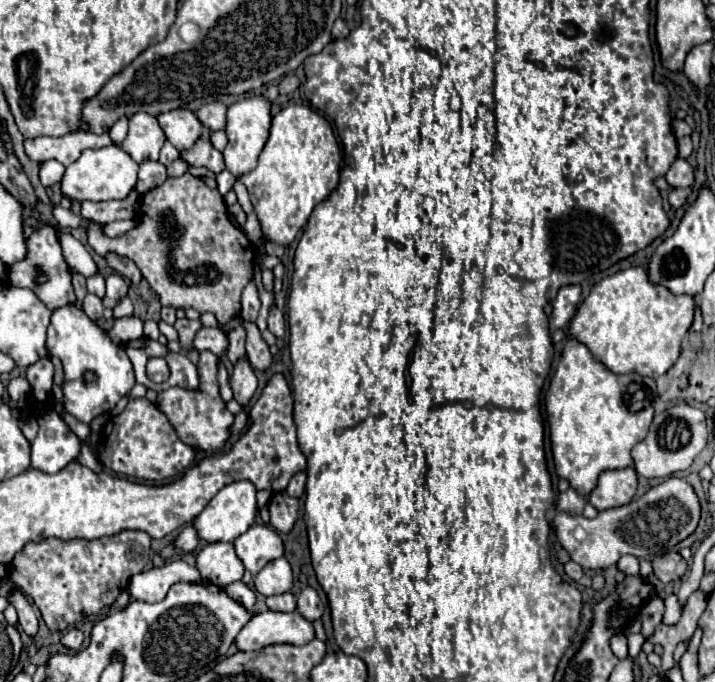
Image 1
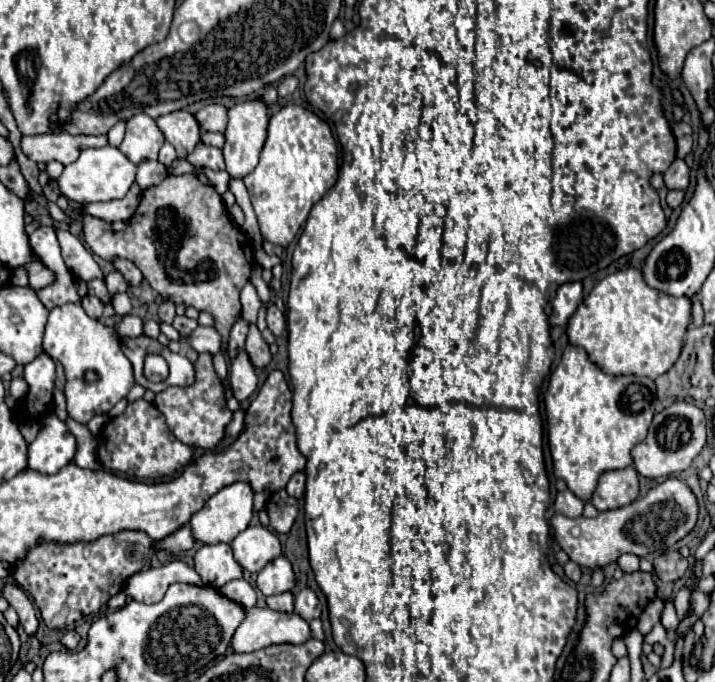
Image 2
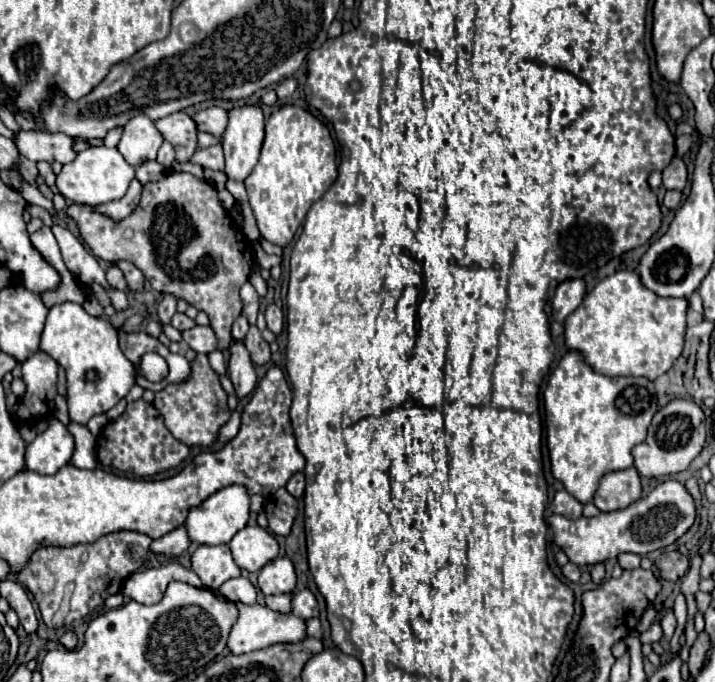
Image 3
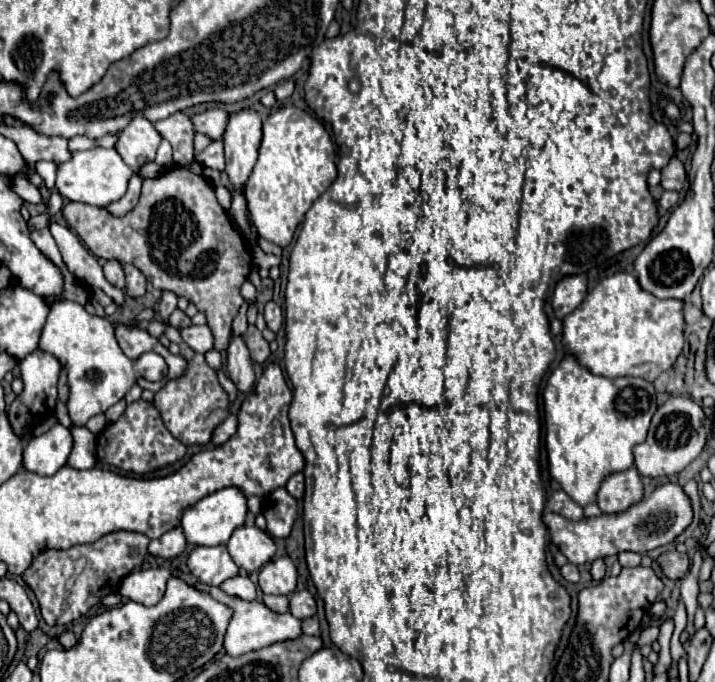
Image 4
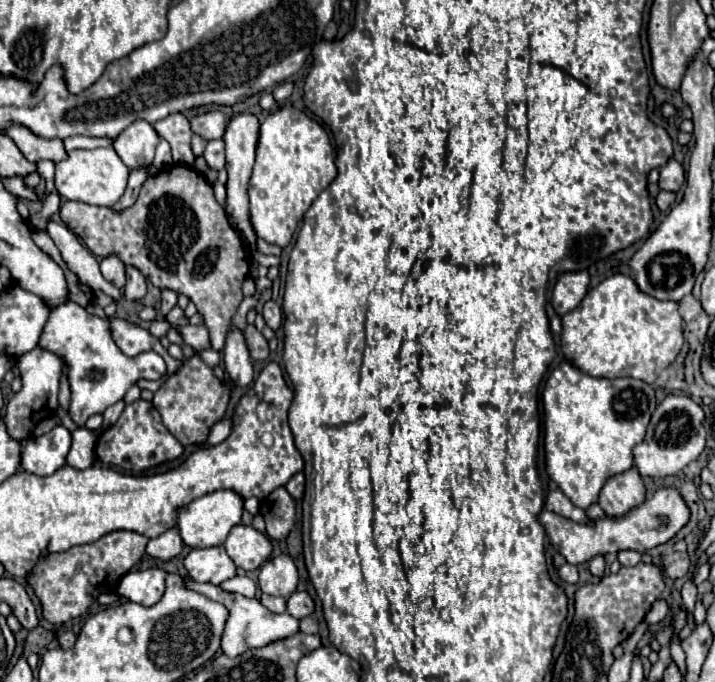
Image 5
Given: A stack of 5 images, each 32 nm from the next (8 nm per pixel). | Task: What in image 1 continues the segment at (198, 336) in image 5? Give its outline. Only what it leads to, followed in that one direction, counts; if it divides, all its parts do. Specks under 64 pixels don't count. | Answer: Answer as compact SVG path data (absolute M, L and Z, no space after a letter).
M200 328L194 336L194 342L192 346L202 352L202 350L208 350L216 356L224 356L226 354L226 348L228 348L228 336L218 330L218 328Z

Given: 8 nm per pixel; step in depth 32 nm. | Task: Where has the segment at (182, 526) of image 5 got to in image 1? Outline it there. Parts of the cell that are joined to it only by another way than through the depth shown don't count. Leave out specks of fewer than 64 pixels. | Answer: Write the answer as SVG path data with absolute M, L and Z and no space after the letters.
M240 480L240 482L232 482L228 486L224 486L210 502L208 506L192 520L196 534L200 540L204 542L232 542L236 536L244 534L250 524L254 522L256 516L256 488L254 484L248 484L248 480Z

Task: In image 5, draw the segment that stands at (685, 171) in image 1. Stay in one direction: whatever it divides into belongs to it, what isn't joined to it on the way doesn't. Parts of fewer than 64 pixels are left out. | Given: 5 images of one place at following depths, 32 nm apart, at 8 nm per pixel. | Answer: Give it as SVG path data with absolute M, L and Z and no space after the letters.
M674 158L668 160L668 162L660 168L660 180L658 180L660 190L678 192L680 186L684 184L684 180L686 180L686 174L684 174L684 170L682 170L682 164L676 162Z

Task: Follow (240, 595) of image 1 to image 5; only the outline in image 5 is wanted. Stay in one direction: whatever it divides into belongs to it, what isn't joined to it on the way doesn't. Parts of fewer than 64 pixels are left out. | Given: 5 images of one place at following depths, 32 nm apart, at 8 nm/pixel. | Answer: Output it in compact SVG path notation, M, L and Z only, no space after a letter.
M234 576L230 580L226 580L224 584L220 584L226 592L240 592L244 596L254 596L256 592L256 584L248 578L248 576Z

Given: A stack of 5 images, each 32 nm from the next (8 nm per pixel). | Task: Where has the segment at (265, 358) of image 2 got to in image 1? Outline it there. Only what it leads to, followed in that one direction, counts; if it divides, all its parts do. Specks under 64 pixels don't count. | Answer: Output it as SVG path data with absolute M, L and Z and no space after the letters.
M236 318L232 324L224 326L224 330L232 330L236 324L244 324L246 330L248 330L248 336L246 336L246 356L250 360L250 364L256 368L256 370L266 370L272 362L272 356L270 356L270 350L268 350L268 344L262 340L260 336L260 330L256 324L252 322L244 322L240 318Z

